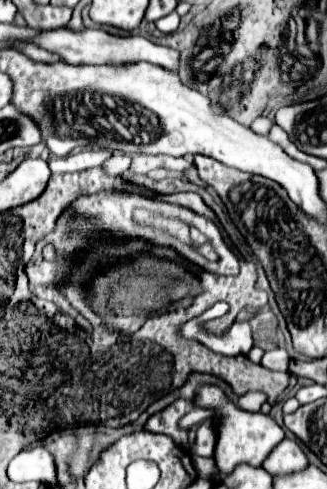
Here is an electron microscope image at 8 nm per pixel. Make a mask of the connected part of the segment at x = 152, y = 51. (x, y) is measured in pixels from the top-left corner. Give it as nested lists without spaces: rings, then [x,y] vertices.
[[[54,29],[54,31],[46,31],[40,37],[32,39],[34,43],[38,43],[40,47],[46,47],[52,53],[58,53],[60,57],[64,57],[66,63],[72,65],[106,65],[106,63],[114,63],[114,65],[122,65],[122,63],[154,63],[158,67],[166,67],[168,71],[178,73],[180,67],[180,53],[176,49],[170,47],[162,47],[156,45],[144,37],[116,37],[110,35],[102,29],[86,29],[82,33],[74,33],[68,29]]]

